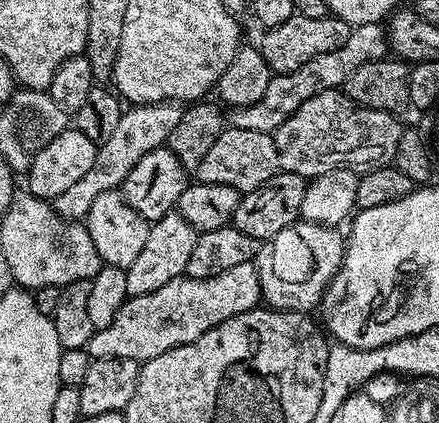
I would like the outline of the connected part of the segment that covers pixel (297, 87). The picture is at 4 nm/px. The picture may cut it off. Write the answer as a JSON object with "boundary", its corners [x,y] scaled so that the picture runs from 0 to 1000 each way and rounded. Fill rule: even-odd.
{"boundary":[[[831,54],[802,66],[795,92],[768,111],[768,121],[749,121],[704,139],[677,168],[656,173],[629,173],[617,184],[613,206],[604,206],[604,225],[585,234],[585,243],[565,248],[540,248],[519,255],[513,267],[513,286],[524,303],[549,310],[595,310],[597,314],[624,317],[626,307],[695,243],[695,234],[713,234],[713,225],[731,225],[731,215],[772,210],[836,144],[870,144],[884,132],[886,109],[882,104],[882,71],[870,57],[852,59]]]}

